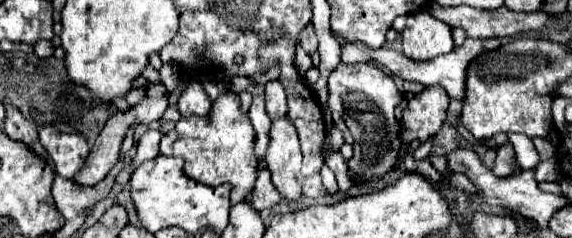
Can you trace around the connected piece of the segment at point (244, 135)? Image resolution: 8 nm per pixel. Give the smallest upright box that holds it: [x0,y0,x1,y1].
[160,91,256,203]

